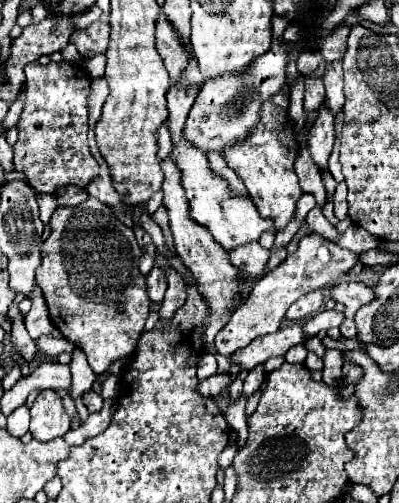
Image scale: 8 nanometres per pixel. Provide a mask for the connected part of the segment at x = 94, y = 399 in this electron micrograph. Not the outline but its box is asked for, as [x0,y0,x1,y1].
[83,391,103,413]

